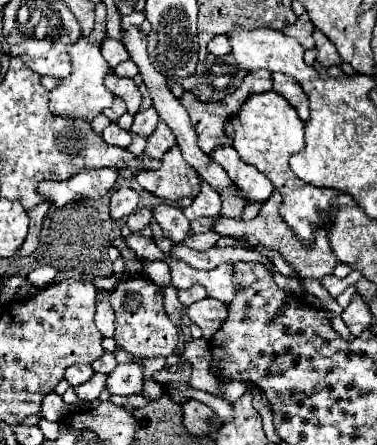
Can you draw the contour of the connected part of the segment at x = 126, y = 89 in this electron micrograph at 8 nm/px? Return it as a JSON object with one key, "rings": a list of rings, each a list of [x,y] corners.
{"rings":[[[110,72],[104,82],[106,82],[106,88],[110,88],[110,92],[112,92],[114,96],[118,96],[118,98],[122,98],[122,100],[126,102],[128,114],[134,116],[134,114],[138,112],[138,108],[140,108],[140,102],[142,102],[142,96],[140,96],[134,80],[130,80],[130,78],[120,78],[120,76],[116,76],[114,72]]]}

